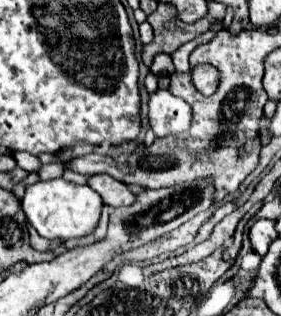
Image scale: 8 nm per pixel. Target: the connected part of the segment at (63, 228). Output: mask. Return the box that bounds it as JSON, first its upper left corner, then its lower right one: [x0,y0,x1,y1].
[23,178,101,240]

